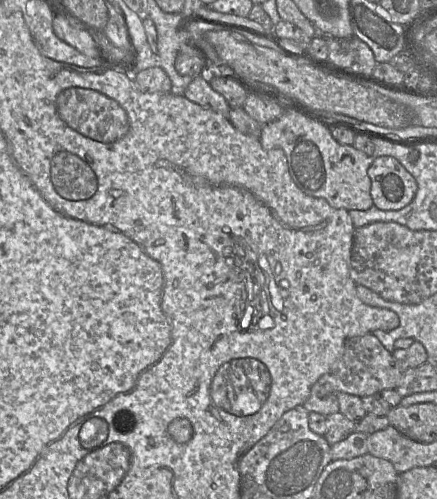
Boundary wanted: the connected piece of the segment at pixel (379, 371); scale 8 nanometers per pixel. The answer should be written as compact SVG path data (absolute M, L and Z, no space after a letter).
M373 333L353 337L345 343L342 356L313 385L309 398L303 406L309 412L317 412L324 416L339 412L338 398L334 393L320 397L319 392L325 385L333 387L334 391L345 392L359 397L380 393L386 389L396 389L402 379L403 372L397 361Z

